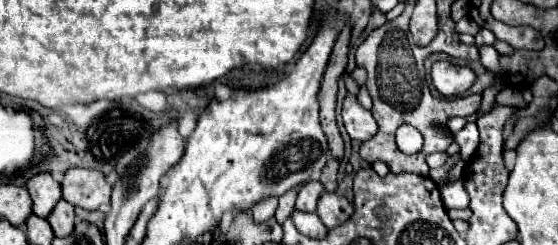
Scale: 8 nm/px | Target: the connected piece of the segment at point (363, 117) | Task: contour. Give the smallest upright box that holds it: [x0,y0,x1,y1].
[341,97,377,141]

